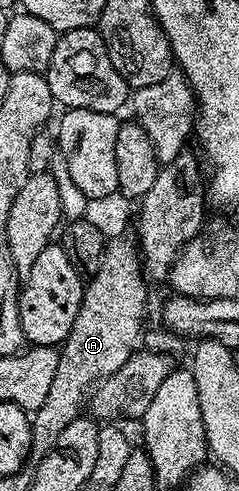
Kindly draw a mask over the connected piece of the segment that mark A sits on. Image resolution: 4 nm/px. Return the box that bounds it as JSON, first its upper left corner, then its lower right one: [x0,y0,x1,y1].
[31,236,147,458]

